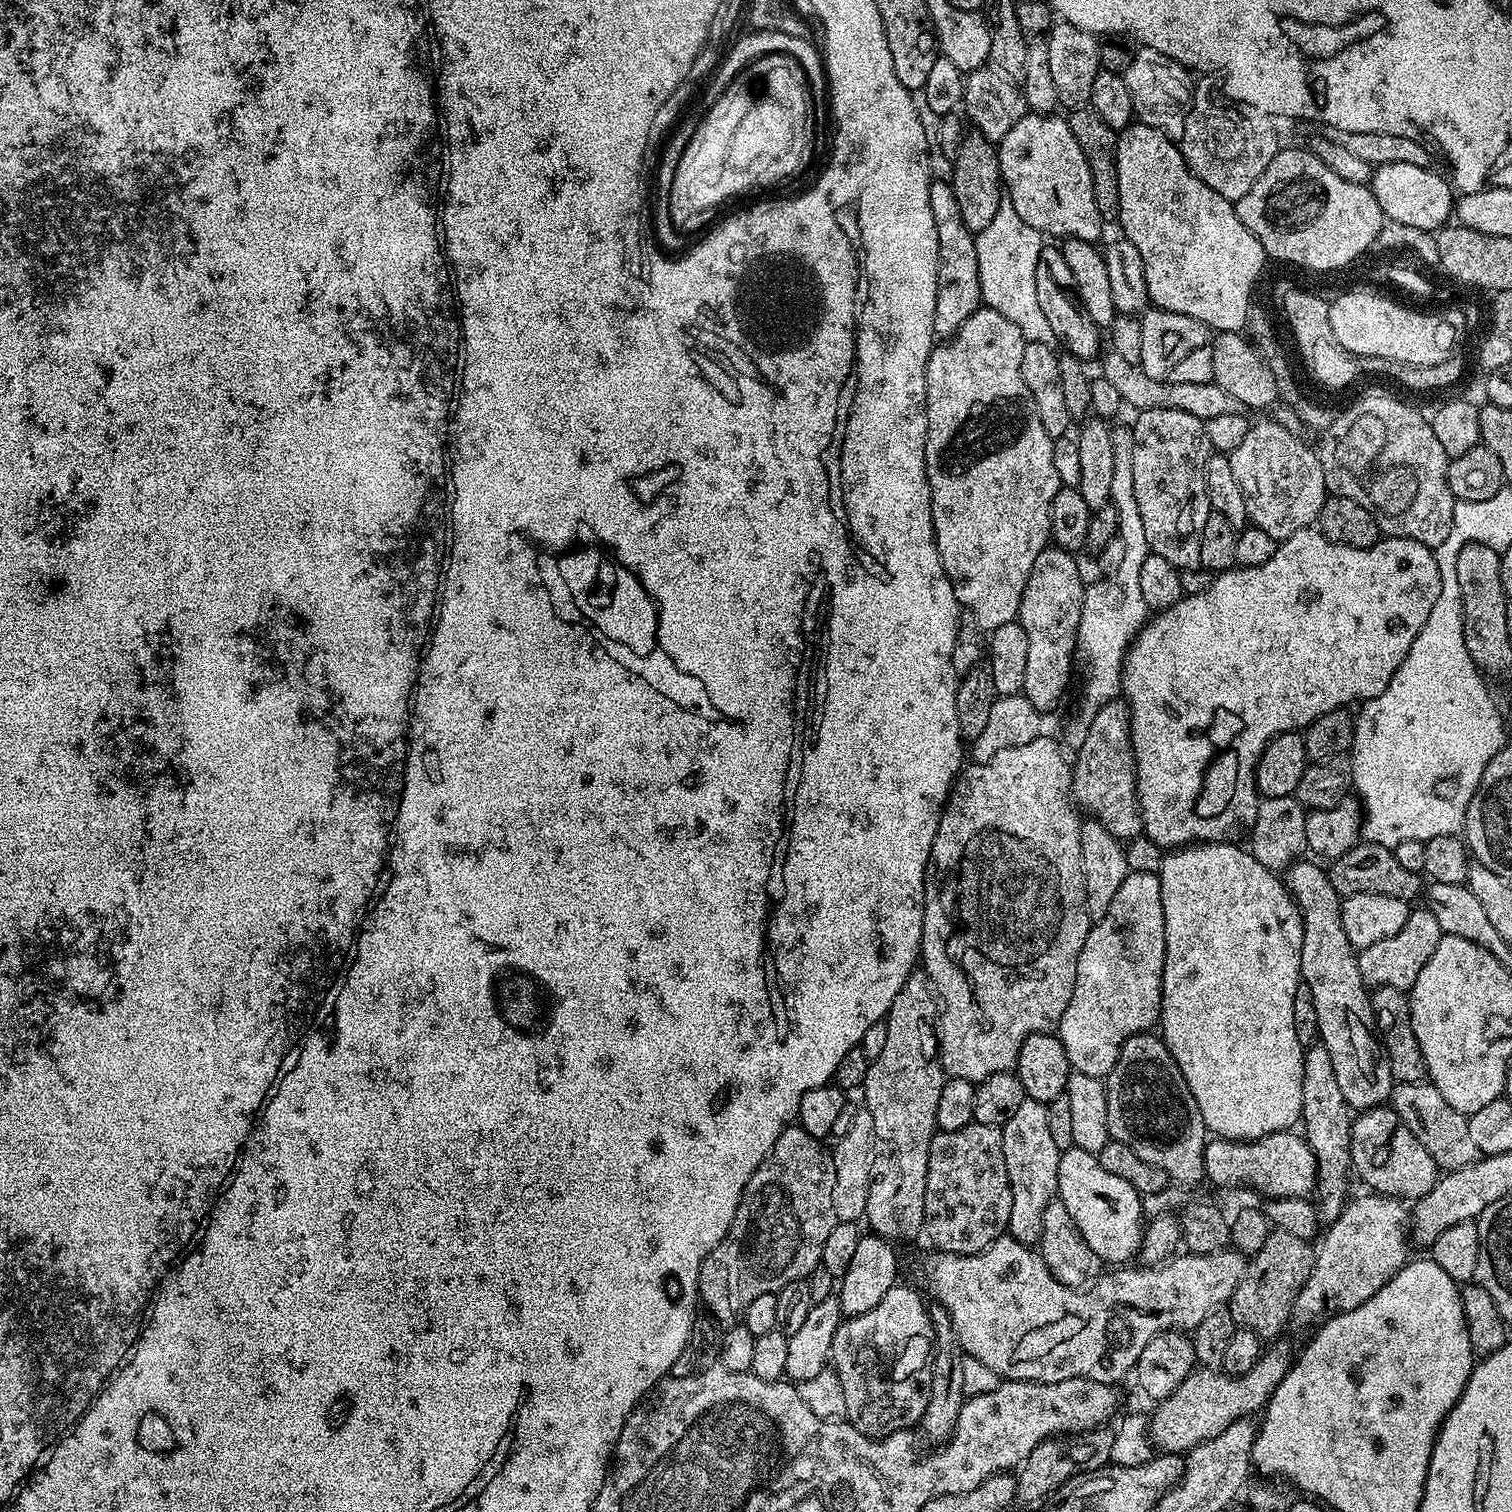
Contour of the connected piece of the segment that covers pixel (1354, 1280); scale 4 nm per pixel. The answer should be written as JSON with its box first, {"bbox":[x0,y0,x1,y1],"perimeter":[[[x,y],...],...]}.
{"bbox":[1292,1195,1410,1321],"perimeter":[[[1367,1195],[1349,1199],[1340,1217],[1327,1225],[1319,1241],[1320,1248],[1318,1244],[1315,1249],[1316,1261],[1310,1278],[1292,1307],[1293,1321],[1319,1321],[1329,1314],[1349,1312],[1362,1306],[1366,1298],[1378,1294],[1378,1290],[1392,1280],[1393,1274],[1408,1263],[1410,1212],[1405,1201],[1394,1196]]]}

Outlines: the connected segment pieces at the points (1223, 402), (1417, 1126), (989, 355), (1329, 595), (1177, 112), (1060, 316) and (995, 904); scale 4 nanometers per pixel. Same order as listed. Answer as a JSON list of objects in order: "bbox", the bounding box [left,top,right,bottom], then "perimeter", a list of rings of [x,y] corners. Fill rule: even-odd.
[{"bbox":[1102,350,1242,420],"perimeter":[[[1108,350],[1103,353],[1104,372],[1102,379],[1111,382],[1120,395],[1121,401],[1135,410],[1146,408],[1170,408],[1186,410],[1186,414],[1194,414],[1199,420],[1209,420],[1218,414],[1232,414],[1241,411],[1242,406],[1234,394],[1226,394],[1222,386],[1214,382],[1198,384],[1194,382],[1158,382],[1158,378],[1150,378],[1150,374],[1141,372],[1137,365],[1126,362],[1121,355]],[[1105,355],[1105,356],[1104,356]]]},{"bbox":[1390,1082,1482,1169],"perimeter":[[[1430,1082],[1393,1083],[1390,1107],[1412,1131],[1414,1138],[1418,1138],[1418,1142],[1422,1142],[1422,1146],[1430,1150],[1430,1158],[1434,1158],[1437,1169],[1461,1168],[1480,1159],[1482,1153],[1470,1139],[1468,1117],[1454,1110],[1454,1106],[1450,1106],[1450,1102],[1446,1102],[1446,1098],[1442,1098],[1442,1094],[1438,1094],[1438,1090]]]},{"bbox":[926,306,1061,634],"perimeter":[[[982,306],[951,338],[937,343],[933,347],[926,366],[926,478],[930,486],[932,499],[932,536],[938,546],[938,554],[942,558],[942,566],[954,586],[954,598],[958,598],[961,609],[974,614],[978,626],[990,634],[998,626],[1006,626],[1006,622],[1016,620],[1020,614],[1022,590],[1026,590],[1026,582],[1030,578],[1030,570],[1034,566],[1034,558],[1049,547],[1052,531],[1050,530],[1050,506],[1054,502],[1054,494],[1058,494],[1061,482],[1054,470],[1054,437],[1046,434],[1046,426],[1042,426],[1042,418],[1038,418],[1038,406],[1034,406],[1034,398],[1026,382],[1022,382],[1022,350],[1025,346],[1022,330],[1010,322],[1010,318],[1002,318],[998,310]]]},{"bbox":[1120,526,1440,850],"perimeter":[[[1309,526],[1298,530],[1290,537],[1289,540],[1279,541],[1276,553],[1272,555],[1266,562],[1262,562],[1262,566],[1254,566],[1253,568],[1234,567],[1228,571],[1219,573],[1213,579],[1212,584],[1202,594],[1194,594],[1193,596],[1181,596],[1178,602],[1174,602],[1174,606],[1159,609],[1141,628],[1140,633],[1136,635],[1132,645],[1128,648],[1128,652],[1124,656],[1124,669],[1120,675],[1120,686],[1122,689],[1123,699],[1128,705],[1128,714],[1130,716],[1130,732],[1132,734],[1132,753],[1136,759],[1136,797],[1140,803],[1140,817],[1142,818],[1142,826],[1144,827],[1143,835],[1148,836],[1160,848],[1165,850],[1175,850],[1183,848],[1189,844],[1197,842],[1228,842],[1233,838],[1240,836],[1251,829],[1252,823],[1258,818],[1258,806],[1262,799],[1259,792],[1256,791],[1256,767],[1260,761],[1260,755],[1266,750],[1273,738],[1281,736],[1284,732],[1295,732],[1303,730],[1308,725],[1313,724],[1318,718],[1322,718],[1322,714],[1326,714],[1335,708],[1343,708],[1351,705],[1351,700],[1355,702],[1363,702],[1380,696],[1382,690],[1386,690],[1386,686],[1390,682],[1390,678],[1398,670],[1398,666],[1402,666],[1402,662],[1406,658],[1406,654],[1410,650],[1410,646],[1414,646],[1414,638],[1418,638],[1418,630],[1422,630],[1422,626],[1426,626],[1426,618],[1430,618],[1430,610],[1434,610],[1434,602],[1438,602],[1438,594],[1440,593],[1440,575],[1438,574],[1438,562],[1436,561],[1435,551],[1427,548],[1422,542],[1414,542],[1405,536],[1390,536],[1380,538],[1376,544],[1368,548],[1351,548],[1348,545],[1335,544],[1328,541],[1323,534],[1315,527]]]},{"bbox":[1122,46,1194,141],"perimeter":[[[1140,46],[1133,51],[1130,66],[1122,75],[1126,90],[1130,90],[1130,102],[1134,102],[1135,119],[1146,126],[1154,126],[1154,130],[1162,130],[1162,134],[1171,140],[1179,141],[1192,108],[1194,80],[1191,80],[1189,69],[1158,50]]]},{"bbox":[1034,246,1101,361],"perimeter":[[[1045,246],[1038,254],[1038,271],[1034,274],[1034,283],[1038,290],[1038,307],[1046,318],[1047,324],[1054,329],[1056,344],[1069,356],[1077,356],[1082,361],[1091,361],[1096,351],[1099,353],[1101,329],[1090,318],[1090,314],[1071,291],[1060,284],[1074,285],[1074,274],[1066,266],[1066,258],[1059,247]]]},{"bbox":[920,734,1094,1085],"perimeter":[[[1047,734],[1035,736],[1033,740],[1026,742],[1026,746],[1010,746],[1010,750],[998,750],[998,754],[994,754],[994,758],[985,764],[969,763],[956,777],[954,787],[948,794],[944,813],[940,815],[938,830],[934,834],[928,872],[924,876],[924,929],[920,943],[922,971],[928,977],[940,1007],[938,1055],[945,1077],[966,1078],[977,1085],[981,1080],[999,1072],[1013,1071],[1022,1042],[1026,1042],[1030,1034],[1059,1029],[1062,1014],[1066,1014],[1066,1006],[1070,1006],[1070,994],[1074,994],[1076,985],[1078,958],[1094,923],[1086,902],[1086,882],[1082,870],[1082,820],[1081,817],[1076,817],[1078,809],[1071,795],[1072,770],[1069,757],[1064,757],[1059,742]]]}]

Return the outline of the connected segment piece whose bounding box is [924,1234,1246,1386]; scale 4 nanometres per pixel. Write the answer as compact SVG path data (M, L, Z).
M1007 1234L999 1236L994 1242L990 1242L988 1248L969 1256L942 1251L937 1251L932 1255L936 1256L930 1257L924 1264L924 1276L928 1279L929 1290L936 1295L934 1297L935 1303L940 1304L950 1314L952 1329L962 1346L964 1355L973 1356L978 1362L990 1366L990 1370L994 1370L994 1374L998 1374L1004 1380L1037 1380L1043 1384L1062 1382L1070 1378L1086 1378L1103 1384L1119 1385L1119 1380L1127 1372L1129 1375L1135 1369L1138 1358L1142 1354L1142 1350L1146 1350L1146 1342L1150 1342L1150 1338L1163 1332L1194 1329L1198 1326L1198 1322L1202 1322L1202 1318L1206 1318L1206 1314L1225 1307L1236 1292L1236 1287L1243 1278L1246 1267L1245 1256L1235 1250L1211 1252L1210 1254L1177 1254L1172 1259L1163 1261L1159 1266L1139 1266L1140 1268L1120 1266L1115 1270L1105 1271L1103 1275L1083 1288L1071 1288L1058 1282L1058 1278L1054 1278L1054 1274L1050 1274L1050 1270L1043 1258L1040 1257L1039 1251L1033 1250L1029 1245L1018 1242L1013 1236Z

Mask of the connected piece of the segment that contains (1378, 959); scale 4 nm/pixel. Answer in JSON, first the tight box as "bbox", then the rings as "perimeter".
{"bbox":[1358,906,1442,990],"perimeter":[[[1426,906],[1413,907],[1406,918],[1406,926],[1398,930],[1390,938],[1382,938],[1382,942],[1374,942],[1374,946],[1366,946],[1358,952],[1358,970],[1362,970],[1364,983],[1372,988],[1394,986],[1410,990],[1422,974],[1422,966],[1430,962],[1430,954],[1438,950],[1438,942],[1442,933],[1434,914]]]}

